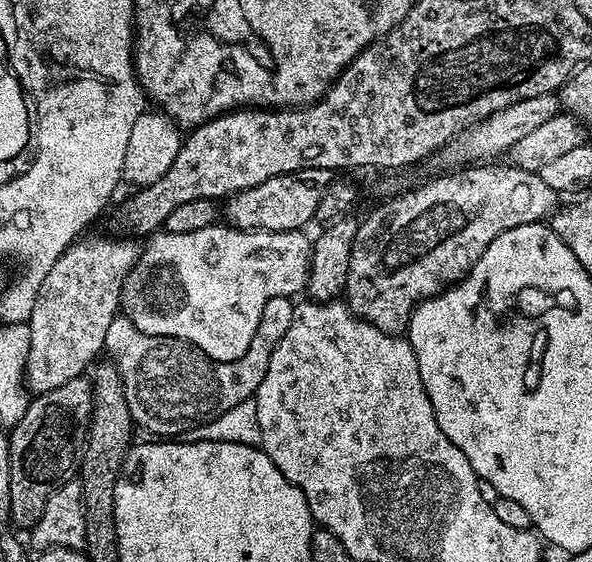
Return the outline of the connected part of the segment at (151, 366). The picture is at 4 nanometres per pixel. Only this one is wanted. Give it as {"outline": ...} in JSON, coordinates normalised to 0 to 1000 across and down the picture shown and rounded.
{"outline":[[[466,530],[451,534],[444,548],[444,562],[438,569],[438,584],[410,633],[395,644],[365,644],[340,628],[334,616],[311,609],[301,601],[270,601],[248,598],[228,584],[220,566],[199,562],[188,569],[188,584],[181,584],[181,605],[176,628],[182,642],[196,651],[211,692],[215,726],[221,733],[226,753],[252,762],[265,776],[304,776],[319,763],[336,762],[363,742],[397,726],[400,719],[426,710],[432,703],[438,683],[444,683],[444,669],[451,669],[451,648],[458,648],[458,626],[465,626],[465,612],[478,605],[478,591],[492,584],[492,562],[498,537],[495,530]]]}

